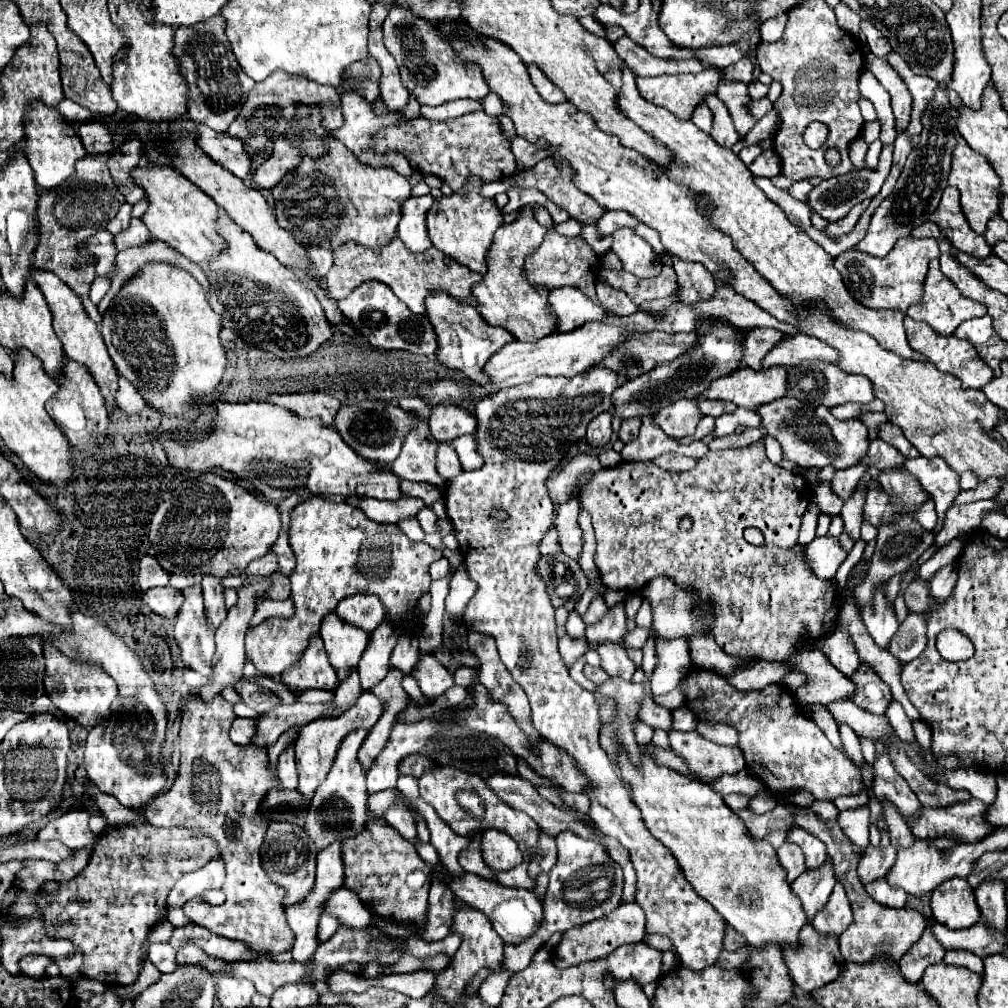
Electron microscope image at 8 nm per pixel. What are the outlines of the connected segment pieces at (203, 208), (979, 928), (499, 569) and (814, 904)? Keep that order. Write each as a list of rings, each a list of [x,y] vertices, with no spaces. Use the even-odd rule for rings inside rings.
[[[136,167],[132,169],[132,181],[144,189],[148,199],[148,209],[142,215],[142,223],[148,227],[150,235],[168,243],[196,265],[206,267],[208,261],[224,249],[224,239],[216,231],[216,219],[220,209],[208,195],[196,187],[190,179],[186,179],[174,167]]]
[[[934,923],[934,935],[946,949],[966,949],[976,953],[978,957],[986,957],[992,953],[1002,953],[1006,949],[1004,933],[988,927],[986,923],[976,923],[964,931],[950,931],[948,927]]]
[[[596,367],[590,373],[580,373],[570,379],[540,377],[540,379],[534,379],[532,383],[502,389],[498,393],[492,393],[480,399],[474,405],[474,415],[478,419],[478,429],[474,437],[478,443],[478,453],[484,457],[484,465],[476,471],[462,471],[458,477],[448,479],[444,501],[446,501],[448,519],[452,521],[454,531],[456,531],[460,553],[464,555],[464,561],[466,561],[466,573],[478,585],[472,601],[468,601],[464,609],[464,615],[462,615],[464,625],[468,627],[468,631],[478,631],[488,637],[494,637],[502,663],[508,667],[514,681],[526,691],[530,699],[532,721],[538,733],[550,743],[554,743],[556,747],[560,747],[564,753],[568,753],[574,759],[578,771],[590,779],[586,795],[590,797],[592,805],[590,805],[588,815],[596,823],[596,827],[604,831],[604,835],[612,835],[614,839],[618,839],[630,853],[630,859],[638,875],[636,903],[644,909],[646,933],[670,937],[680,963],[688,969],[700,971],[704,967],[714,965],[718,959],[718,953],[722,951],[724,919],[720,917],[716,909],[712,909],[710,903],[706,903],[704,899],[700,899],[700,895],[696,895],[696,891],[692,891],[692,885],[682,875],[670,851],[650,835],[644,821],[640,819],[640,811],[634,807],[630,799],[630,791],[626,789],[626,783],[620,779],[618,769],[608,759],[606,751],[600,747],[598,743],[598,729],[600,729],[598,705],[594,701],[594,695],[582,689],[570,677],[558,653],[554,607],[546,593],[544,581],[536,575],[536,563],[540,561],[538,545],[544,533],[552,527],[552,519],[554,519],[554,503],[546,489],[548,477],[564,459],[566,449],[586,435],[588,423],[596,415],[610,409],[612,391],[624,381],[626,379],[620,377],[618,373],[612,373],[610,369],[604,369],[604,367]],[[496,509],[506,511],[508,519],[506,521],[492,519],[492,511]]]
[[[828,861],[824,867],[814,869],[814,871],[804,871],[790,887],[794,895],[802,901],[802,907],[806,911],[808,921],[814,919],[818,911],[822,911],[824,903],[828,901],[832,887],[836,879],[832,875],[832,863]]]

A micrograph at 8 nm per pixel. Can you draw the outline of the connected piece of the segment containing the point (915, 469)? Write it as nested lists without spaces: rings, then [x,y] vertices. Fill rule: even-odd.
[[[924,457],[906,459],[900,469],[916,477],[920,487],[928,491],[928,495],[932,495],[938,516],[937,525],[933,531],[937,534],[937,531],[942,528],[946,511],[960,493],[960,483],[958,483],[960,477],[944,463],[944,459],[938,459],[938,457],[936,459],[924,459]]]

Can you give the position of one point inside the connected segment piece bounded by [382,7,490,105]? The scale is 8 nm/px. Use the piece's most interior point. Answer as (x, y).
(433, 74)

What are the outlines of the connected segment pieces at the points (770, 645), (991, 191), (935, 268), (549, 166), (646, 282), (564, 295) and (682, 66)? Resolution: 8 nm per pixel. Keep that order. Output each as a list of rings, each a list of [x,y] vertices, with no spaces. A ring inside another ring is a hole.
[[[760,439],[754,445],[748,445],[744,449],[724,449],[724,451],[708,451],[706,457],[702,457],[698,461],[698,465],[692,471],[684,471],[684,473],[668,473],[658,469],[652,461],[638,461],[638,463],[620,463],[616,467],[610,469],[602,469],[600,473],[596,473],[582,489],[580,493],[580,501],[582,501],[582,509],[590,513],[592,517],[592,525],[594,525],[594,533],[596,533],[596,567],[600,571],[600,579],[608,589],[628,589],[628,591],[640,591],[650,579],[654,577],[670,577],[674,579],[674,583],[678,587],[682,587],[684,591],[692,593],[692,597],[710,607],[710,615],[712,615],[712,637],[716,639],[716,643],[732,657],[742,657],[748,661],[786,661],[790,659],[796,651],[800,651],[806,643],[814,643],[822,637],[826,637],[832,629],[836,629],[838,625],[838,613],[840,613],[840,605],[838,605],[838,591],[836,591],[836,583],[834,581],[826,581],[816,577],[816,573],[810,569],[810,565],[804,561],[804,545],[798,543],[798,529],[800,529],[800,519],[810,503],[810,491],[808,491],[808,481],[790,471],[784,469],[780,465],[772,465],[764,453],[764,439]],[[688,517],[692,521],[690,529],[680,529],[680,521]],[[746,527],[758,527],[764,535],[764,545],[754,547],[750,545],[742,533]]]
[[[956,137],[956,139],[958,139],[958,145],[956,145],[956,149],[954,149],[952,177],[950,177],[948,181],[950,181],[950,185],[952,185],[952,181],[954,181],[954,185],[956,185],[958,189],[962,189],[962,191],[960,191],[960,195],[962,195],[962,197],[960,197],[960,203],[962,203],[962,211],[964,211],[964,215],[966,215],[966,219],[968,219],[972,231],[984,235],[984,231],[986,231],[986,227],[988,227],[988,221],[990,221],[992,217],[1000,215],[1000,195],[1002,195],[1002,191],[1000,191],[1000,177],[992,171],[992,165],[990,165],[986,159],[982,159],[978,153],[974,153],[974,151],[964,143],[962,137]]]
[[[932,261],[930,263],[930,269],[928,269],[928,275],[926,275],[926,283],[924,283],[924,297],[918,305],[912,305],[908,309],[908,317],[912,319],[920,319],[920,321],[926,321],[930,327],[934,327],[940,335],[952,335],[956,331],[956,327],[966,321],[966,319],[972,319],[972,317],[980,317],[986,313],[986,307],[978,301],[972,301],[972,299],[966,299],[960,289],[948,281],[948,277],[940,271],[940,263],[938,261]]]
[[[550,157],[542,159],[540,163],[536,163],[534,167],[530,169],[524,169],[520,175],[512,175],[512,179],[500,179],[496,183],[488,183],[488,185],[483,185],[482,195],[484,197],[494,197],[498,193],[506,193],[514,187],[518,189],[538,189],[540,193],[544,193],[554,205],[558,205],[560,209],[568,211],[570,217],[574,217],[576,221],[582,221],[582,223],[594,223],[602,217],[604,209],[594,201],[594,199],[588,199],[588,195],[584,195],[574,183],[572,183],[572,171],[568,171],[568,167],[564,169],[556,169],[554,161]]]
[[[664,265],[662,273],[652,279],[640,279],[626,271],[614,271],[608,267],[602,269],[600,277],[604,277],[604,281],[612,285],[614,289],[624,291],[634,301],[634,305],[642,305],[644,301],[668,297],[677,291],[678,285],[674,269],[668,265]]]
[[[560,287],[548,293],[548,309],[556,315],[556,327],[560,333],[574,331],[582,323],[604,319],[604,309],[590,301],[576,287]]]
[[[626,35],[620,37],[614,43],[616,53],[620,59],[636,73],[636,75],[660,75],[660,73],[700,73],[704,67],[698,59],[656,59],[650,51],[644,51],[644,47],[632,43]]]

